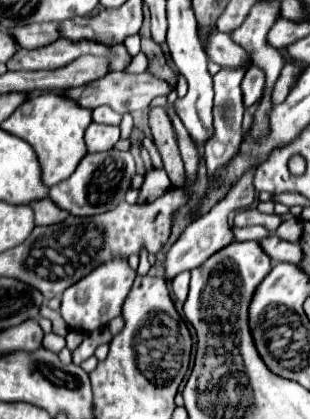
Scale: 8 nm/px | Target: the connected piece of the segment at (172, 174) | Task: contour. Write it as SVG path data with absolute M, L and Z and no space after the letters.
M160 107L150 109L150 129L152 129L154 145L162 157L162 163L164 163L164 171L168 173L174 187L182 187L186 181L184 163L182 163L182 157L178 151L174 127L172 127L164 109L160 109Z

